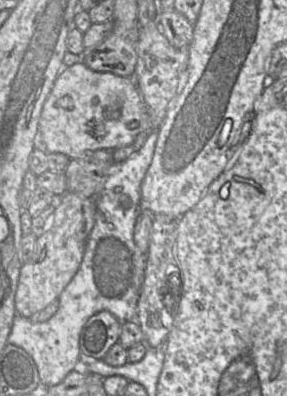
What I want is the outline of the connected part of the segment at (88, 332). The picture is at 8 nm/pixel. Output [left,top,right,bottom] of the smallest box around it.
[80,310,122,359]

